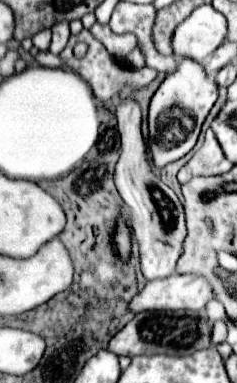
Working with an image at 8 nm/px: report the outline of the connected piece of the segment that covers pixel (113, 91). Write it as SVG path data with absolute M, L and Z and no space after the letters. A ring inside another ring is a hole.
M83 29L79 35L71 37L69 43L67 43L67 47L59 53L59 57L63 59L63 65L65 65L65 67L69 67L69 69L75 71L77 75L81 75L81 77L91 85L95 97L97 97L99 101L103 101L103 103L107 103L107 101L111 101L113 97L117 97L117 95L121 93L121 85L133 85L133 89L143 89L143 87L147 87L147 85L157 77L157 71L153 71L153 69L149 69L149 67L131 69L127 63L125 63L125 65L117 65L117 59L115 59L113 55L109 55L109 51L105 49L105 45L99 43L87 29ZM79 41L87 43L87 53L85 53L85 57L81 57L81 59L77 59L77 57L73 55L73 47L75 47L75 43L79 43Z

